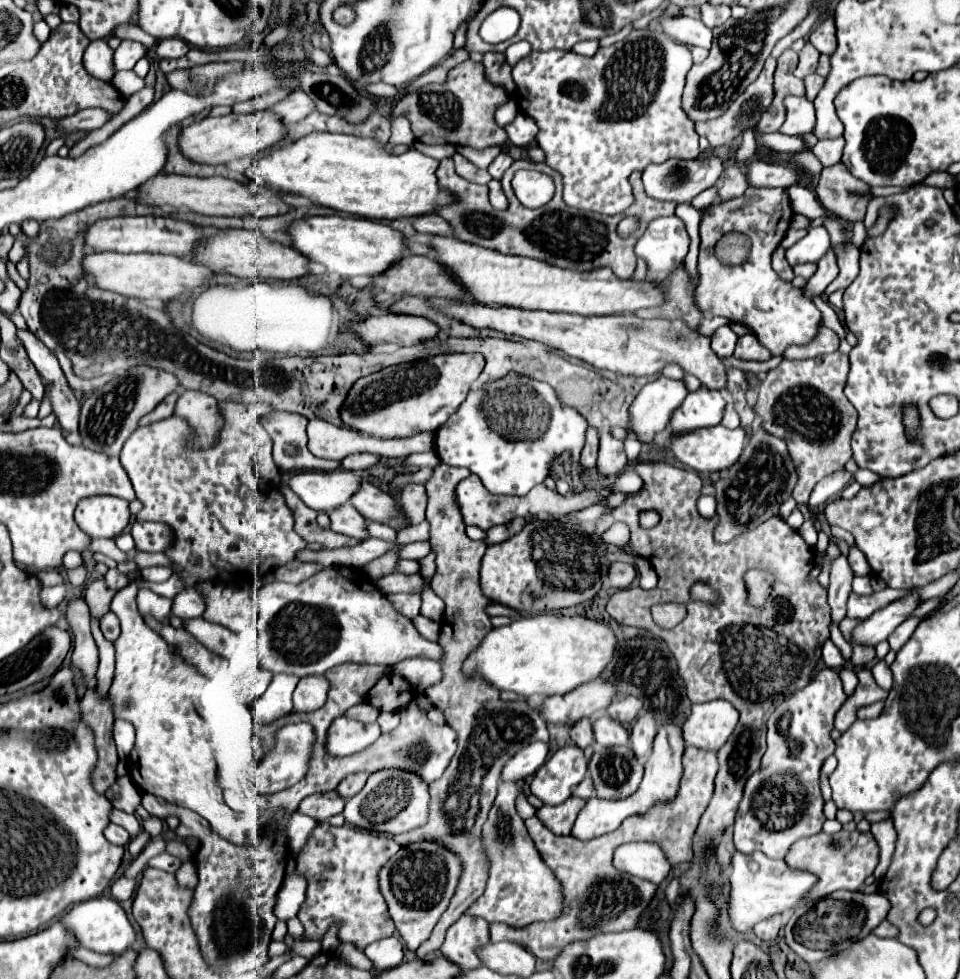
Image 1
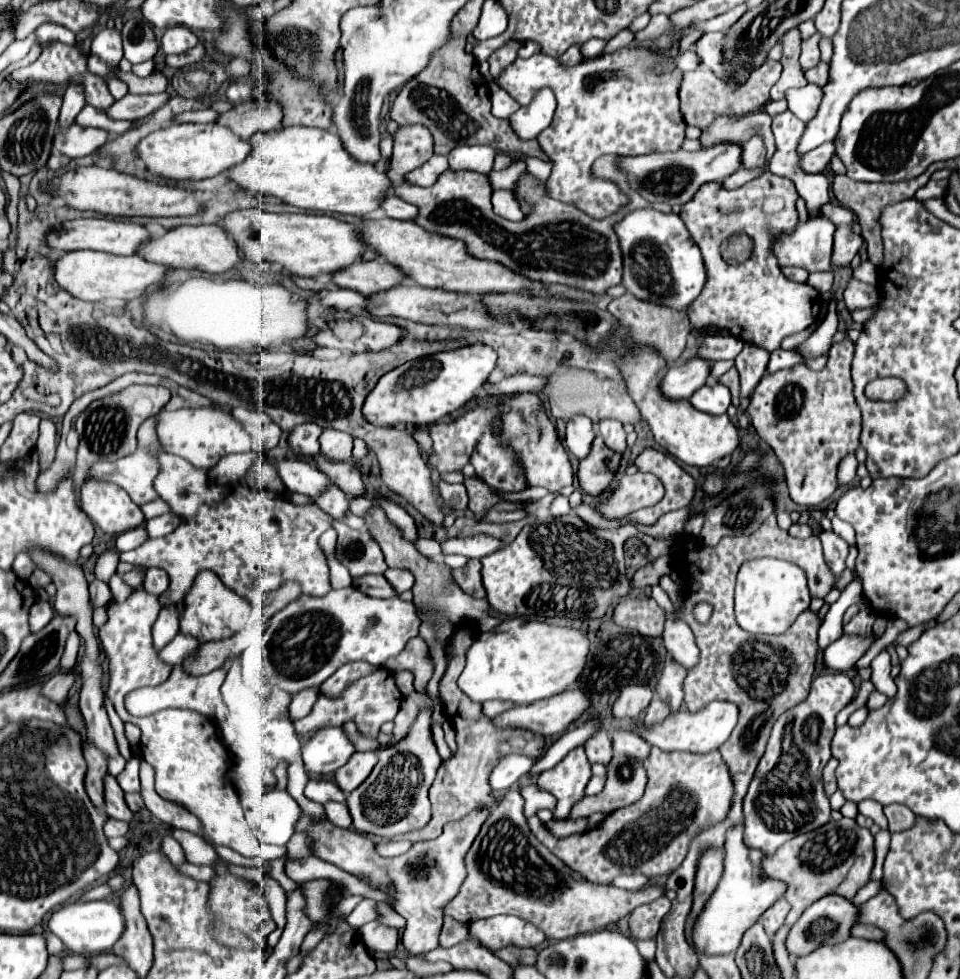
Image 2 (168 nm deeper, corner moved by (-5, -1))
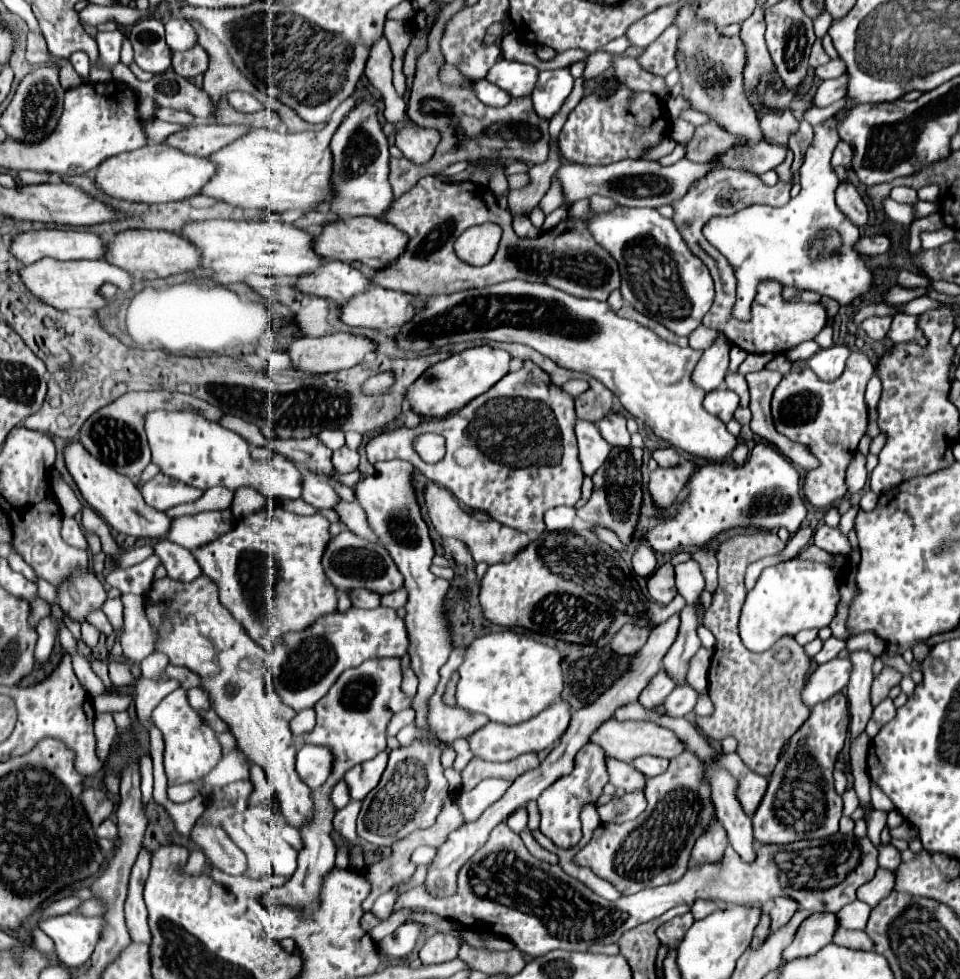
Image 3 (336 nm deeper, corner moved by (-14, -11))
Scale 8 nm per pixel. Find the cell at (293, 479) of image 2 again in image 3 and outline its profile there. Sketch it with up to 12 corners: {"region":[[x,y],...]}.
{"region":[[152,411],[162,473],[202,491],[298,499],[302,471],[198,413]]}

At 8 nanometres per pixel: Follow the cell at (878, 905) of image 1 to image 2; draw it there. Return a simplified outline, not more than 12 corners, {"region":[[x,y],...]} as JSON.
{"region":[[827,897],[811,903],[787,935],[793,957],[819,947],[811,929],[819,917],[833,923],[825,943],[845,941],[859,909]]}

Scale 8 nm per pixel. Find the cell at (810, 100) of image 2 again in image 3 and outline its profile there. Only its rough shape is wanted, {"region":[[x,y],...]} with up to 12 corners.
{"region":[[848,77],[822,81],[812,97],[828,107],[846,95]]}

